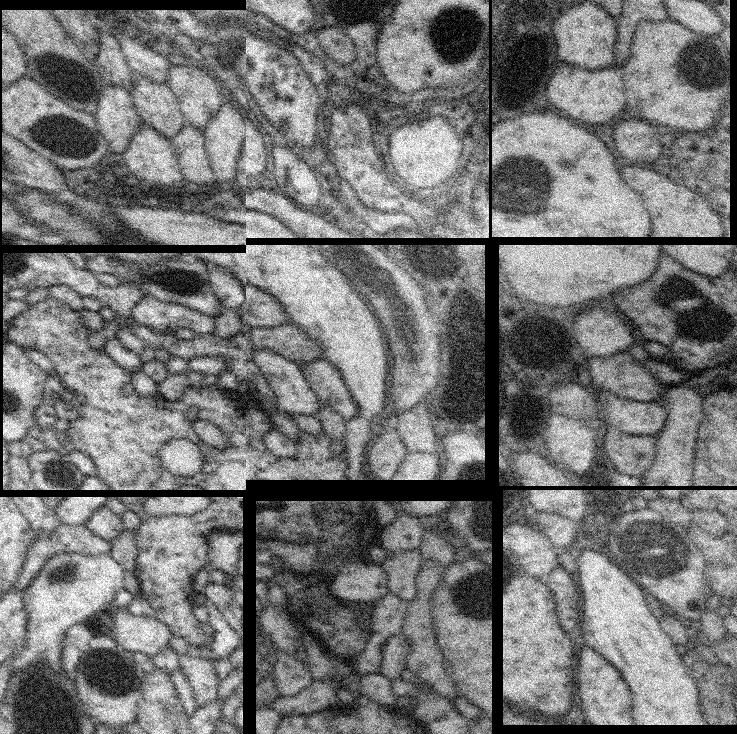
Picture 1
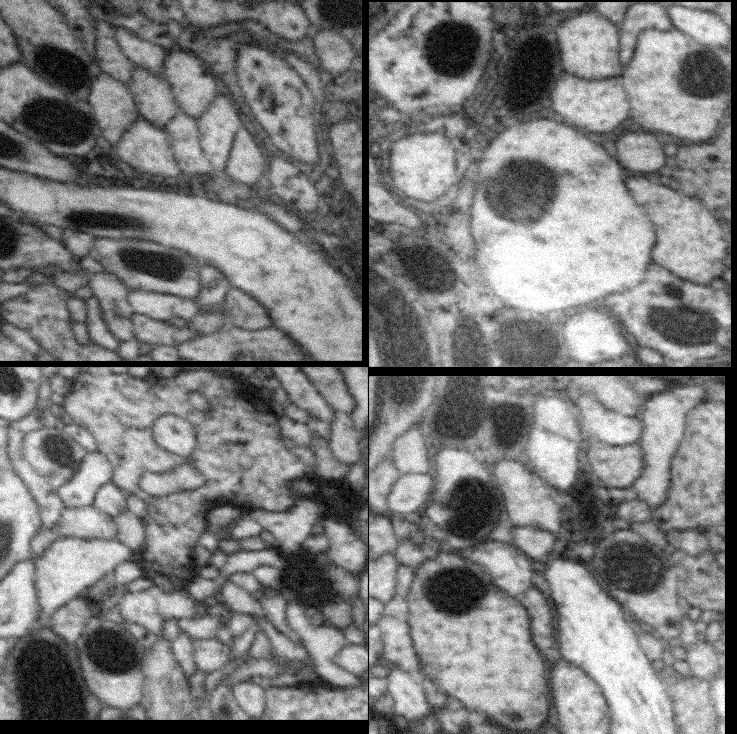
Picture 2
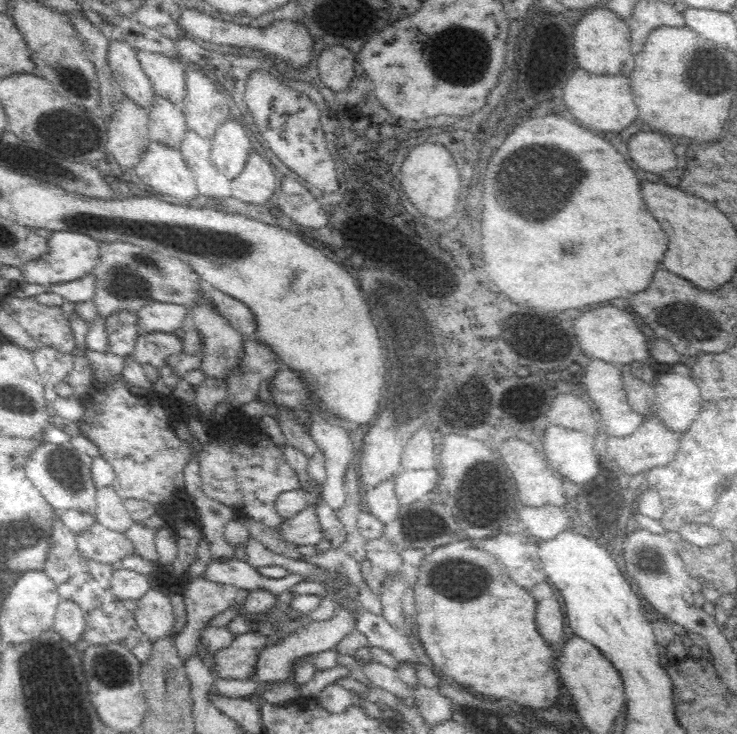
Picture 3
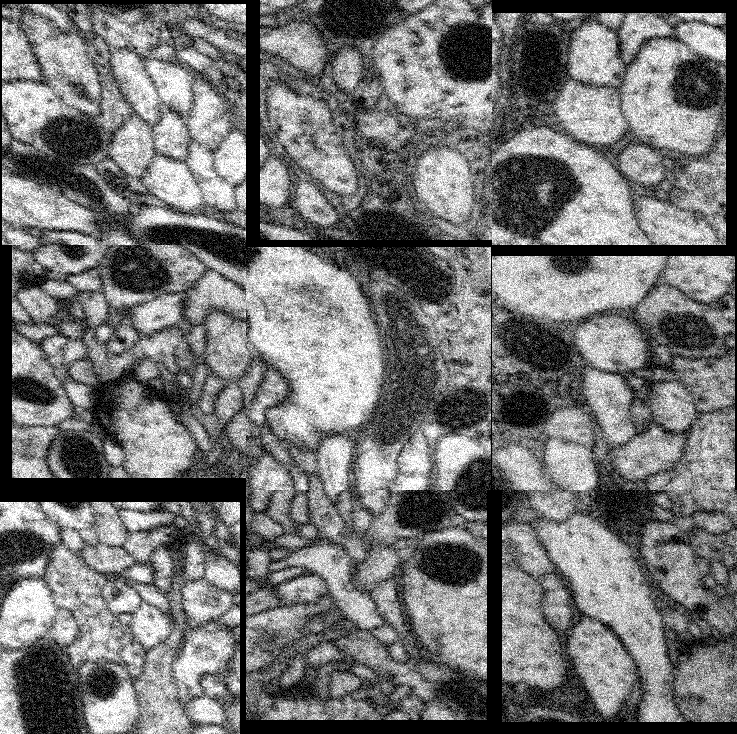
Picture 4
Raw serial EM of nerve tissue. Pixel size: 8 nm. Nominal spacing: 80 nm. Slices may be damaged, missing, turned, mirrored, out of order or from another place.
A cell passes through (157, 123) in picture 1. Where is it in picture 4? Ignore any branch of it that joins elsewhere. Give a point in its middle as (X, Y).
(171, 140)

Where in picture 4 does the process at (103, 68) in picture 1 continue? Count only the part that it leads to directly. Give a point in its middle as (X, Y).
(132, 77)

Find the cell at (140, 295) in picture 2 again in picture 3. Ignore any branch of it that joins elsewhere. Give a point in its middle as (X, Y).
(152, 318)

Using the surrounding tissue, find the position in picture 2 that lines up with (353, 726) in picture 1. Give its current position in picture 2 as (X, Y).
(342, 700)

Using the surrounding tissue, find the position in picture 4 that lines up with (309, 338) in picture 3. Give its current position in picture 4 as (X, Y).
(308, 339)

